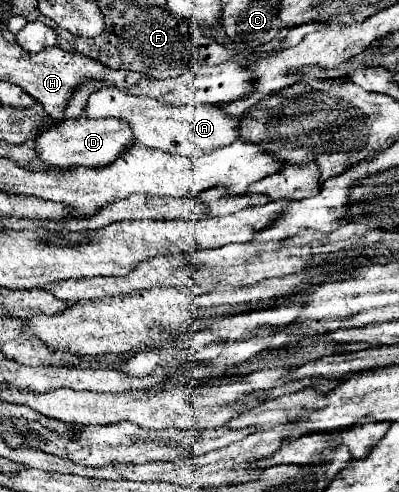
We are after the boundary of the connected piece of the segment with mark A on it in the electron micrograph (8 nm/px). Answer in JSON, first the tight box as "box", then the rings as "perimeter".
{"box":[85,87,245,157],"perimeter":[[[101,87],[99,91],[89,95],[85,115],[95,117],[95,119],[121,119],[131,125],[131,131],[135,139],[141,139],[141,145],[161,149],[173,155],[183,155],[183,157],[195,157],[195,155],[205,155],[215,151],[217,147],[229,145],[235,139],[239,139],[239,127],[245,119],[245,115],[225,115],[219,109],[221,103],[199,103],[199,105],[165,105],[159,103],[157,99],[151,97],[137,97],[137,95],[127,95],[115,87]]]}

